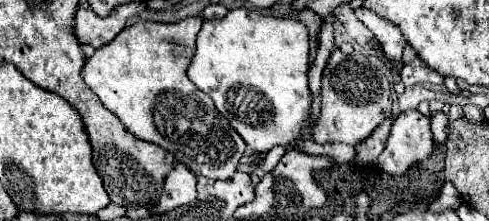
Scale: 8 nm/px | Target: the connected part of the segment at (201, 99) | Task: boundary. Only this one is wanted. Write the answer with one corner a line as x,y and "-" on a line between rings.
186,17
180,23
134,23
86,61
82,79
136,139
164,147
194,175
232,179
246,143
186,75
200,27
200,17

